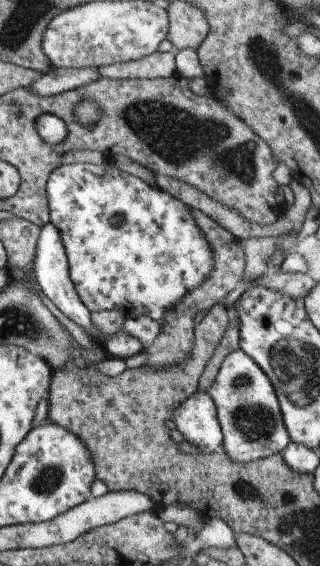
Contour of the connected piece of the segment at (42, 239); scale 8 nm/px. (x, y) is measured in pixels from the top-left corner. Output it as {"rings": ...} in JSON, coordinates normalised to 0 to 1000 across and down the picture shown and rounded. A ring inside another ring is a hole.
{"rings":[[[153,390],[125,399],[113,435],[113,456],[106,458],[100,470],[116,505],[122,505],[122,512],[144,523],[147,530],[153,530],[178,548],[188,548],[216,562],[216,565],[228,565],[241,576],[250,576],[291,608],[322,611],[325,604],[334,599],[344,599],[347,592],[322,588],[288,572],[288,567],[278,562],[281,551],[253,534],[253,528],[244,525],[234,507],[222,498],[213,482],[209,454],[191,419],[184,417],[184,408]]]}

